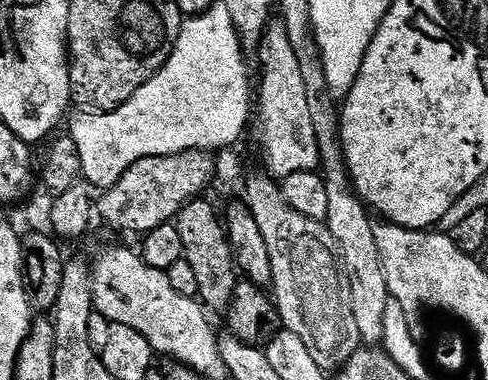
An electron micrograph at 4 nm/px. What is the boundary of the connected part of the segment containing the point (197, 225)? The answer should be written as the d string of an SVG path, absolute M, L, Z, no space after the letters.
M205 198L189 201L175 221L181 241L185 260L191 262L191 270L195 270L195 278L199 282L199 300L206 309L228 309L237 289L239 269L233 259L233 247L229 245L229 233L225 229L223 216L216 212Z

